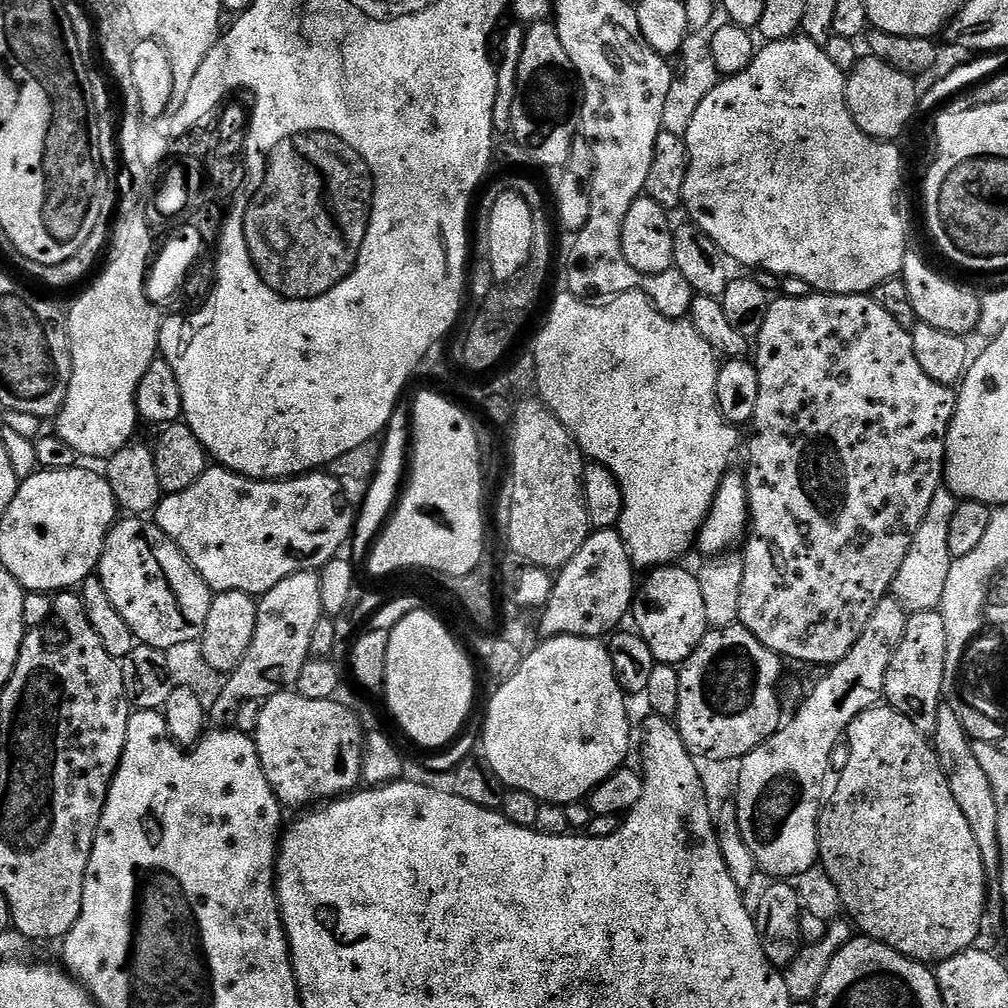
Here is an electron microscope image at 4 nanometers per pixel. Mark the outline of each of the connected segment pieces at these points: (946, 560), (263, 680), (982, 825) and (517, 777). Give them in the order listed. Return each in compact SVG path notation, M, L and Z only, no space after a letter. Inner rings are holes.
M941 486L938 494L934 494L930 510L926 510L926 518L922 518L922 526L918 526L918 534L914 534L914 542L910 542L910 550L898 569L898 578L894 578L891 595L909 613L935 612L940 607L953 562L950 554L950 522L954 519L957 503L958 498L946 486Z
M315 571L294 574L259 597L250 650L246 650L242 662L225 679L228 681L220 697L210 704L210 720L217 729L235 725L241 704L248 700L263 702L295 685L303 664L310 659L310 637L314 635L314 626L318 626L321 615L322 590Z
M941 707L934 733L934 747L936 757L940 759L946 778L950 782L950 794L954 794L954 802L958 802L962 814L966 814L966 822L970 822L970 830L974 830L974 842L978 842L978 850L982 850L984 869L990 874L999 873L998 802L994 802L990 778L986 778L982 766L978 766L978 758L974 758L972 741L968 739L966 730L962 730L962 722L958 722L955 707Z
M560 636L554 637L552 639L545 639L543 642L538 643L536 649L532 653L528 652L527 655L523 657L521 666L518 668L517 673L514 674L509 681L506 681L505 684L499 685L495 689L492 701L488 704L488 717L484 720L484 752L482 752L483 759L488 761L488 765L494 770L494 774L500 779L501 784L504 785L505 789L511 790L517 788L518 790L526 790L526 794L534 794L534 798L538 801L541 801L545 804L578 804L581 803L585 798L591 796L593 790L599 786L602 782L606 782L606 778L610 778L610 774L614 774L618 769L625 767L626 761L624 760L628 756L628 751L633 751L634 740L632 744L632 720L628 717L628 704L626 701L626 693L623 689L620 688L618 678L615 676L614 664L611 661L611 654L609 649L605 647L599 639L588 639L586 637L576 637L576 636Z

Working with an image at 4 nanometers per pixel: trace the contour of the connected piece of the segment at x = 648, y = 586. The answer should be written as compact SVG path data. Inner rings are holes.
M684 566L655 568L639 585L632 601L630 616L636 619L635 631L650 646L658 664L679 666L687 662L690 654L698 650L698 642L710 631L706 616L705 599L702 598L700 577L695 571L687 572Z

